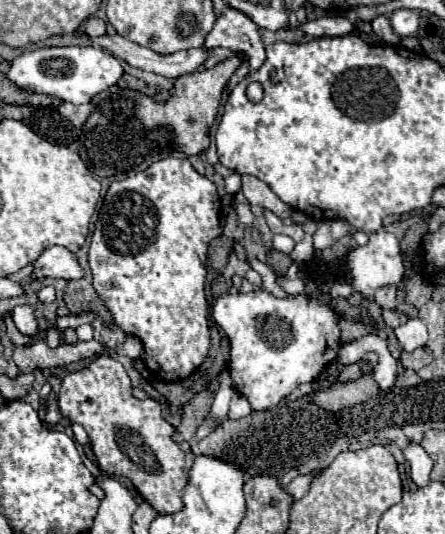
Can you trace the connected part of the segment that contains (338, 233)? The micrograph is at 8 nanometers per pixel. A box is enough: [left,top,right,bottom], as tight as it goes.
[331,219,356,241]

